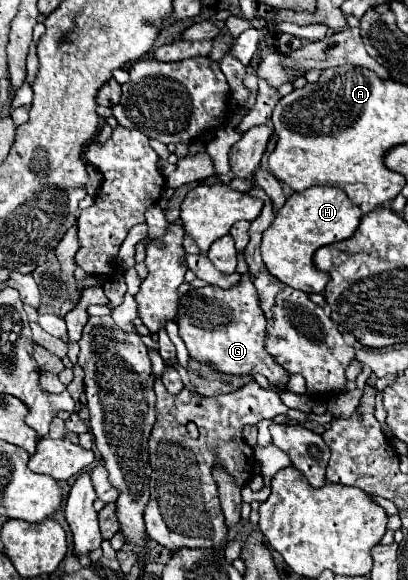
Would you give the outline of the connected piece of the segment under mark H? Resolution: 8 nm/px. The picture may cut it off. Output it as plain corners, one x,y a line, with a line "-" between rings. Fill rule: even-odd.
317,186
307,188
305,192
293,192
283,210
275,214
273,224
263,232
261,254
269,272
279,278
283,284
303,290
307,294
323,294
329,284
329,274
317,270
313,254
325,244
333,244
349,238
361,218
361,208
355,206
341,188
335,186

